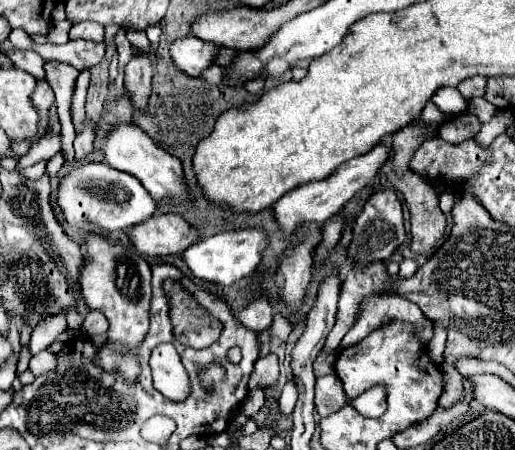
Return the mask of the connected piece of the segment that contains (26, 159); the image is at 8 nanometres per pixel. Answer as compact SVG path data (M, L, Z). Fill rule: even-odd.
M61 134L47 137L45 135L35 143L29 152L19 158L19 167L25 168L42 160L50 160L54 157L61 146Z

